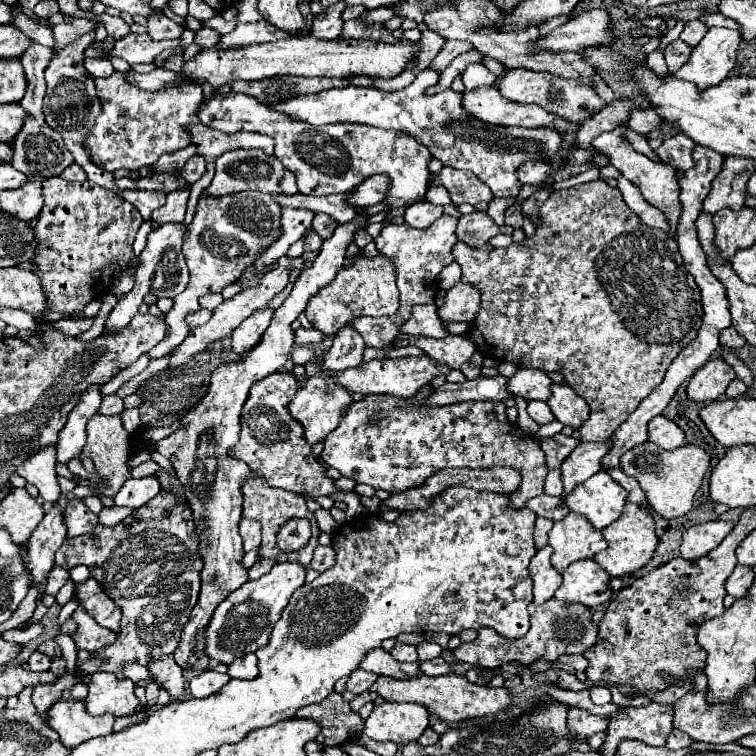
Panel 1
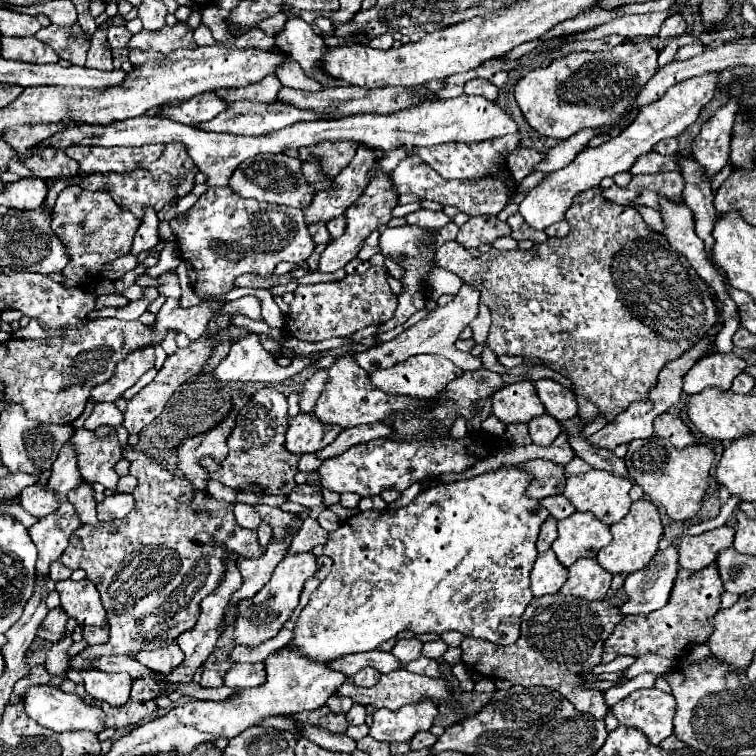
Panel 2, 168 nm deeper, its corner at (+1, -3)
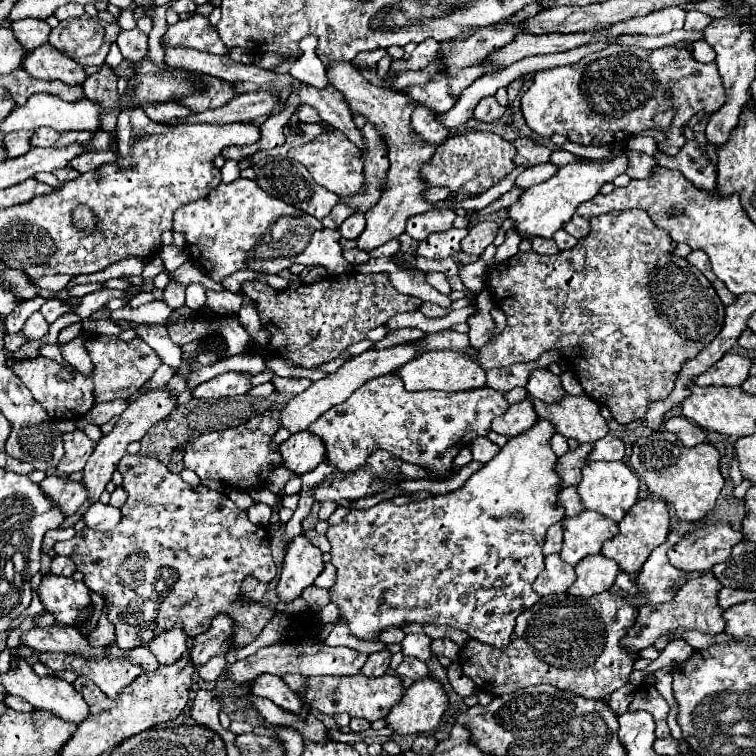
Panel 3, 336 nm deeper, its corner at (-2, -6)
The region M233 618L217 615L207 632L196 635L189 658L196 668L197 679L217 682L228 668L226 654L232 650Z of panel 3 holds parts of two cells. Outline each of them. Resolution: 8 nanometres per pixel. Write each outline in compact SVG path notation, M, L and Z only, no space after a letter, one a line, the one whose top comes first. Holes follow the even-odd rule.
M217 615L213 618L210 629L207 632L196 635L189 649L189 658L198 668L205 665L211 657L226 655L232 650L230 638L233 634L233 618L228 615Z
M217 655L211 657L205 665L201 665L196 668L197 679L204 679L205 681L217 682L221 675L224 674L228 668L228 660L226 655Z

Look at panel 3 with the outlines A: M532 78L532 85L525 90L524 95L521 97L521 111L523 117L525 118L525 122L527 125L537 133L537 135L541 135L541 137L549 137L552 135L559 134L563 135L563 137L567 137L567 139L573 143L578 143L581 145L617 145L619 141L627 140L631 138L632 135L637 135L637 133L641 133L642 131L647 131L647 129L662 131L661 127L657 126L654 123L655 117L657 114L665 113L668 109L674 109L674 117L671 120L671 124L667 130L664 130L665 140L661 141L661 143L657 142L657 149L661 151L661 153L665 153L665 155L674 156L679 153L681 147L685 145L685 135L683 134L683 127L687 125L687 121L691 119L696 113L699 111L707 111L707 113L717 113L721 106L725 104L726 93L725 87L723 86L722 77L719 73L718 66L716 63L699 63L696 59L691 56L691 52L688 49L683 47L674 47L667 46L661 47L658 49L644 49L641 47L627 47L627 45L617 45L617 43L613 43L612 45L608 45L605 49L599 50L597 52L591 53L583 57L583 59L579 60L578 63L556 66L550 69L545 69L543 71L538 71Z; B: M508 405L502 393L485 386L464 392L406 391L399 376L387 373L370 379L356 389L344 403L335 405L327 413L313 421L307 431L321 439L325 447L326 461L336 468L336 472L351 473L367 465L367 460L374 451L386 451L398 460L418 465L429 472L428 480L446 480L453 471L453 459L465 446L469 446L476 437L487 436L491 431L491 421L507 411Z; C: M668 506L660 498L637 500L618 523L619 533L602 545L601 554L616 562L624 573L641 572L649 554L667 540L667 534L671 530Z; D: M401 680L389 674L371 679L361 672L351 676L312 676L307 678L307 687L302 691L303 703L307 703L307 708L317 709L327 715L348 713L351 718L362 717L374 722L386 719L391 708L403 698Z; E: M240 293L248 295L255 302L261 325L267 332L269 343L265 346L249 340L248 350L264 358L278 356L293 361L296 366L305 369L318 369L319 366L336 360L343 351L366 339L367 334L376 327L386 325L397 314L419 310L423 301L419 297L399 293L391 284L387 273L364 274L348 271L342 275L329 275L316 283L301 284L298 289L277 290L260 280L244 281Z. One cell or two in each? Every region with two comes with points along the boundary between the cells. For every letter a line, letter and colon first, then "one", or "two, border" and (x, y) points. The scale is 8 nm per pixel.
A: one
B: one
C: one
D: one
E: one

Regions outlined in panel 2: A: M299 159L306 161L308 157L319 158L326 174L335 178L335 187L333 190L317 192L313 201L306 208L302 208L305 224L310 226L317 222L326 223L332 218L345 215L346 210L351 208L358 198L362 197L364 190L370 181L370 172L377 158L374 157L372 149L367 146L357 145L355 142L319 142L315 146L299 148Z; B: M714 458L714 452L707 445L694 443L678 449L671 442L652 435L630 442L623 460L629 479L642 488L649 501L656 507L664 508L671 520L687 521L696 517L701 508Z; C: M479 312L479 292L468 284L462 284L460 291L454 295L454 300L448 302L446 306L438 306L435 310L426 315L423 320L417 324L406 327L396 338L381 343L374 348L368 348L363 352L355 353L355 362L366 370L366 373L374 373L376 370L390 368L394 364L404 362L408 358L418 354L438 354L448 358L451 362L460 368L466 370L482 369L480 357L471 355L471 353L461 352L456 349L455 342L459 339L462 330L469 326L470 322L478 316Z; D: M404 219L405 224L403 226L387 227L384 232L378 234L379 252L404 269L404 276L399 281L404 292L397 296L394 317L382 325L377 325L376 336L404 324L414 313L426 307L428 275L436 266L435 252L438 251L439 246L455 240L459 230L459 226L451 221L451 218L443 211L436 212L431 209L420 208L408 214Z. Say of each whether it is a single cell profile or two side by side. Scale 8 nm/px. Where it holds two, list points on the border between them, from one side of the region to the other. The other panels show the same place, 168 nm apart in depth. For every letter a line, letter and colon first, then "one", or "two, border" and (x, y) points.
A: two, border (359, 145), (355, 149), (355, 153), (349, 163), (334, 177)
B: one
C: one
D: two, border (450, 221), (440, 228), (427, 228), (405, 223)

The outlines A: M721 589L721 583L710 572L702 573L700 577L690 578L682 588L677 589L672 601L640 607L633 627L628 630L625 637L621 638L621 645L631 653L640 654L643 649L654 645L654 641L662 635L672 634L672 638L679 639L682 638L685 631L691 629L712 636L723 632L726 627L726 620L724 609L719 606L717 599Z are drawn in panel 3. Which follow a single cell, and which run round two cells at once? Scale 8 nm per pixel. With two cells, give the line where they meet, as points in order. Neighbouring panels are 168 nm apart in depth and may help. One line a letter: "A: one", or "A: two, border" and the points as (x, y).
A: one

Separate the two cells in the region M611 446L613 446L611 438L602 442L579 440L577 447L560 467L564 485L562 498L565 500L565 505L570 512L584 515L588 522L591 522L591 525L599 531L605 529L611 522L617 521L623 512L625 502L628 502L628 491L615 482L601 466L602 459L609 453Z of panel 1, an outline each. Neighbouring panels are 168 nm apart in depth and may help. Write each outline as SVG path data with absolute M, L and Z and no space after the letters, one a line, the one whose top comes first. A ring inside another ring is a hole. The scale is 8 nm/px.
M611 438L602 442L582 442L579 440L577 447L573 449L564 463L561 464L564 493L562 498L567 497L572 489L586 481L588 477L602 470L602 459L609 453L613 446Z
M602 469L576 485L564 500L570 512L584 515L595 529L602 531L621 516L628 491Z

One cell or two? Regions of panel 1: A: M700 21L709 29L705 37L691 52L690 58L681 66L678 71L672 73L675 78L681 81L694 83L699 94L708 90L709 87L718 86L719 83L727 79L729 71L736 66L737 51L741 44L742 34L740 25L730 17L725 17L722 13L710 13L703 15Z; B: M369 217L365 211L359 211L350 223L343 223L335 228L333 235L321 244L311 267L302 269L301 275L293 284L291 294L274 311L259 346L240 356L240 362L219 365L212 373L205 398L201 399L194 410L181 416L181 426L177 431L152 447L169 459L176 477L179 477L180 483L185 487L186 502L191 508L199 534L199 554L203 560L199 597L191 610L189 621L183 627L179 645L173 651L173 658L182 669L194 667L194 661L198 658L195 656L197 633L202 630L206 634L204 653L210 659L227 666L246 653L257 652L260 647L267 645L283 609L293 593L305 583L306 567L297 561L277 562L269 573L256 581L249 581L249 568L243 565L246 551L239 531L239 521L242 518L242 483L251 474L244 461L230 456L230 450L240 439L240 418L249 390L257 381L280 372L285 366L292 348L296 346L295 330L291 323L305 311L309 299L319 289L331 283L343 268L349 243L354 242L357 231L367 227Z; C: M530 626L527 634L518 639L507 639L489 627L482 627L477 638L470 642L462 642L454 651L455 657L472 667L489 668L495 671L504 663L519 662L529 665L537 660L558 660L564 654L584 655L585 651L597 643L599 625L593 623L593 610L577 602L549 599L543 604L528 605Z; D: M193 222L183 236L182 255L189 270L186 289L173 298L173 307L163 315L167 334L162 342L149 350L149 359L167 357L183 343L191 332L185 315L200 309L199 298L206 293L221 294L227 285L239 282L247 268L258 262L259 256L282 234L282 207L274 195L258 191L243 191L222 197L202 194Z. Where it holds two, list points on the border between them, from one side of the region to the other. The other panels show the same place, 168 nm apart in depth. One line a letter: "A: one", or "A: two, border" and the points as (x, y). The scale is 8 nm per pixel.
A: two, border (709, 28), (717, 25), (739, 31)
B: two, border (248, 581), (233, 590), (215, 608), (205, 630)
C: one
D: one

